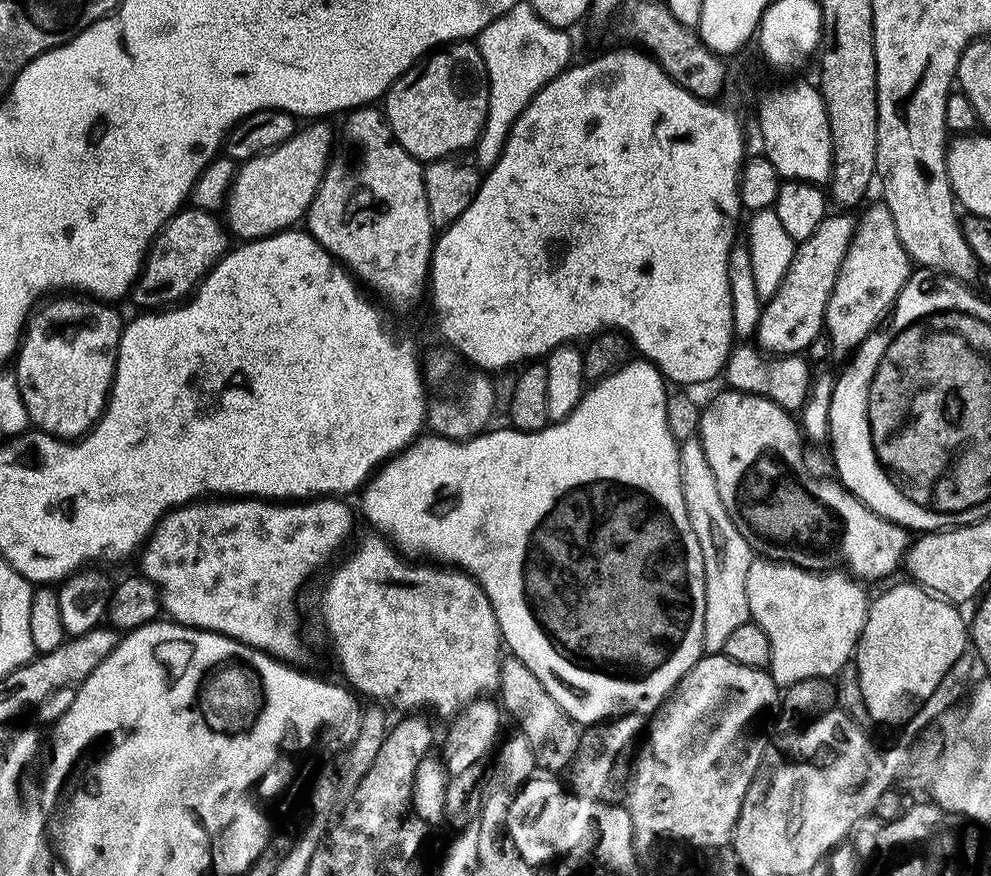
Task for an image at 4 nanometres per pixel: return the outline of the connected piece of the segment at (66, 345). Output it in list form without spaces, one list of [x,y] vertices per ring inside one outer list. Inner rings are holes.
[[[96,298],[76,299],[80,300],[52,300],[44,309],[41,307],[27,321],[22,343],[14,357],[14,379],[31,427],[57,438],[79,438],[91,429],[104,414],[112,391],[112,379],[116,377],[116,351],[120,345],[122,319],[111,303]]]

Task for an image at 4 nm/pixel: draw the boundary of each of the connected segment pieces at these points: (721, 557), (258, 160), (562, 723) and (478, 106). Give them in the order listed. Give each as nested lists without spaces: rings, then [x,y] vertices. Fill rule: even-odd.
[[[691,438],[683,441],[679,445],[679,450],[682,498],[686,498],[686,514],[698,538],[698,546],[702,546],[706,586],[704,652],[720,654],[726,646],[726,637],[738,626],[749,623],[748,599],[744,583],[754,553],[746,538],[738,534],[738,526],[734,526],[730,514],[726,514],[726,506],[722,506],[722,498],[718,495],[718,482],[714,482],[714,470],[710,470],[710,462],[706,462],[706,454],[699,439]]]
[[[308,122],[301,127],[282,146],[278,146],[269,152],[263,152],[261,156],[255,156],[243,161],[239,165],[236,179],[232,181],[232,187],[226,197],[226,212],[228,208],[228,220],[226,224],[233,233],[237,232],[241,241],[258,240],[261,236],[272,236],[278,230],[291,229],[293,226],[305,219],[306,213],[312,199],[316,196],[316,191],[324,180],[324,171],[334,155],[334,132],[324,125],[324,122]]]
[[[508,654],[500,662],[500,682],[498,693],[500,692],[499,703],[503,711],[512,715],[512,720],[517,724],[519,735],[523,736],[525,743],[531,748],[535,755],[537,767],[546,769],[550,774],[560,774],[560,772],[575,763],[580,749],[580,738],[582,735],[581,725],[570,719],[566,710],[546,694],[546,686],[530,674],[526,662],[522,662],[517,656]]]
[[[453,42],[451,44],[442,44],[439,48],[432,49],[427,56],[419,61],[417,68],[408,68],[389,86],[387,92],[385,92],[382,97],[382,111],[385,120],[388,121],[388,128],[394,134],[394,138],[411,156],[416,157],[417,160],[421,162],[431,162],[433,160],[442,160],[451,157],[453,154],[460,154],[456,152],[462,151],[463,148],[470,147],[476,139],[478,141],[481,139],[484,131],[484,123],[488,117],[488,71],[484,65],[484,60],[480,57],[479,47],[472,42]]]

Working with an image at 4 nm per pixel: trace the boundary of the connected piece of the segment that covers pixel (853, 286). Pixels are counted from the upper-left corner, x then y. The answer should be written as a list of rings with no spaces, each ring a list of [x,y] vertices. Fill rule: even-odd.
[[[883,202],[870,205],[856,220],[852,244],[849,245],[848,253],[844,255],[844,260],[840,264],[840,273],[834,282],[834,290],[830,294],[824,311],[824,332],[828,335],[831,351],[851,354],[859,348],[860,343],[869,334],[877,331],[878,325],[889,315],[890,309],[895,305],[896,296],[904,288],[909,275],[910,259],[902,242],[898,240],[898,233],[895,230],[894,218],[891,217],[890,210]]]

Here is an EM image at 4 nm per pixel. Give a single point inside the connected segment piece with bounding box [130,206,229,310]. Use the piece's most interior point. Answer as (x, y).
(187, 247)

